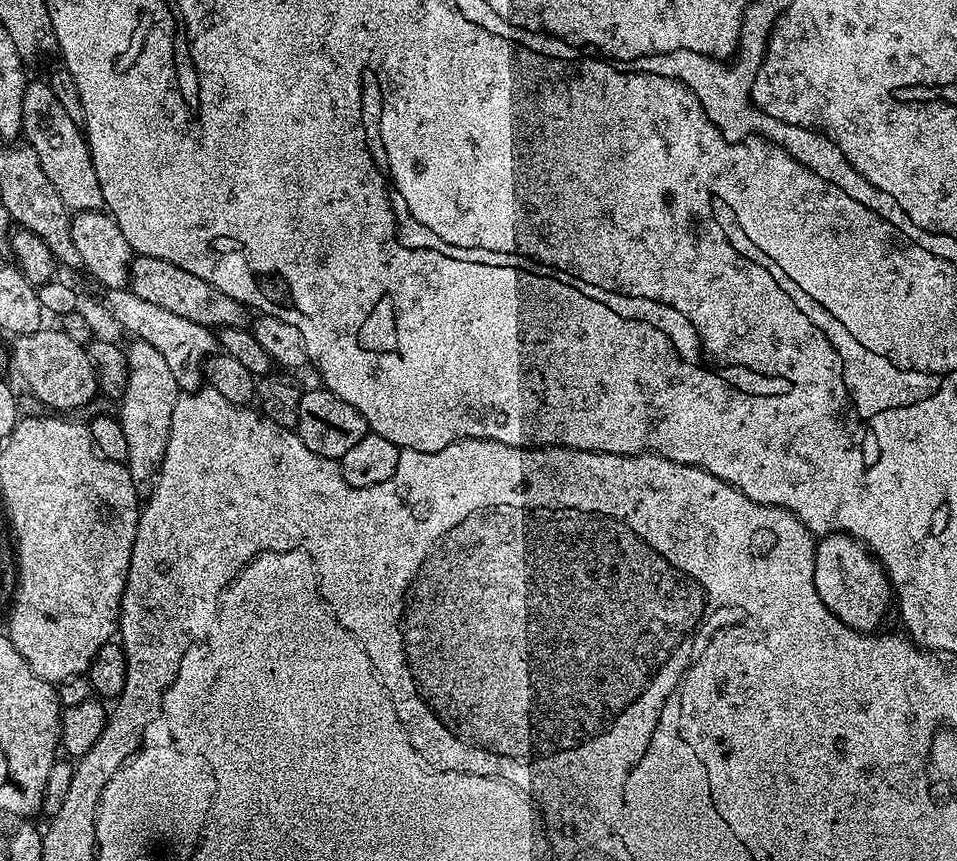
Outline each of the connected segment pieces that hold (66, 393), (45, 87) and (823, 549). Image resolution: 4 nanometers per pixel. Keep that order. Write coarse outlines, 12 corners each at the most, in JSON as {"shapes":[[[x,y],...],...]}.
{"shapes":[[[59,327],[11,341],[10,364],[48,407],[98,396],[85,345]],[[43,79],[23,139],[72,214],[104,208],[81,125]],[[843,532],[816,540],[814,590],[846,628],[894,600],[876,557]]]}

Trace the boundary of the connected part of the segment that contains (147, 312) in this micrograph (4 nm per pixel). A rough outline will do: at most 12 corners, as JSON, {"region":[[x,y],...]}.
{"region":[[127,287],[106,303],[129,337],[166,358],[181,393],[205,383],[213,329]]}

